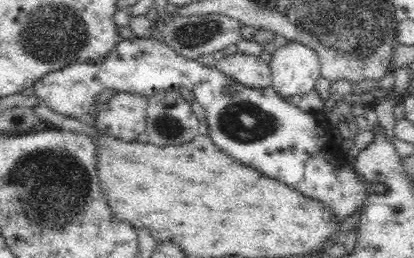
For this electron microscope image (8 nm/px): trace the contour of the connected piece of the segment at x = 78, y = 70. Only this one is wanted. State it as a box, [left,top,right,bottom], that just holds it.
[34,36,374,223]

